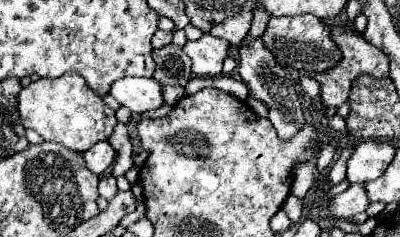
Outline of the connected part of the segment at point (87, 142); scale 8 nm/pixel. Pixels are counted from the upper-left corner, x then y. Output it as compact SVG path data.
M72 71L58 79L32 81L18 95L18 111L26 129L34 129L44 141L56 141L80 153L90 149L94 143L108 139L116 125L114 109L110 109L102 97L86 85L82 75Z

